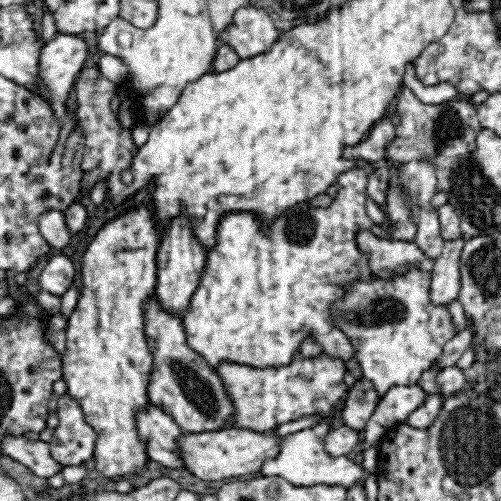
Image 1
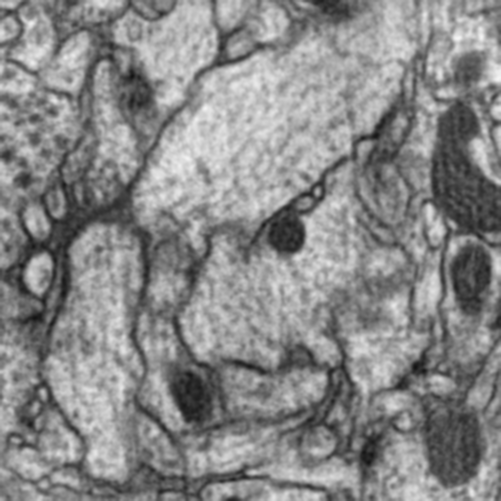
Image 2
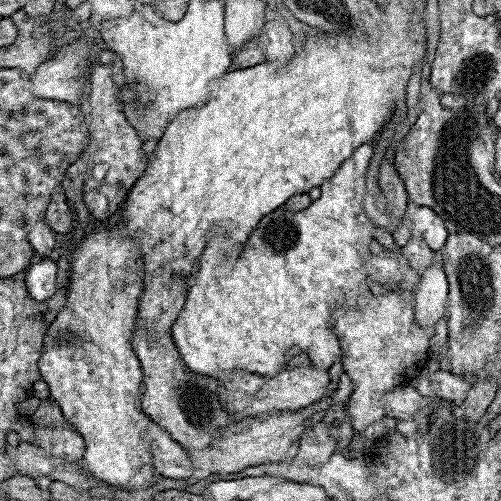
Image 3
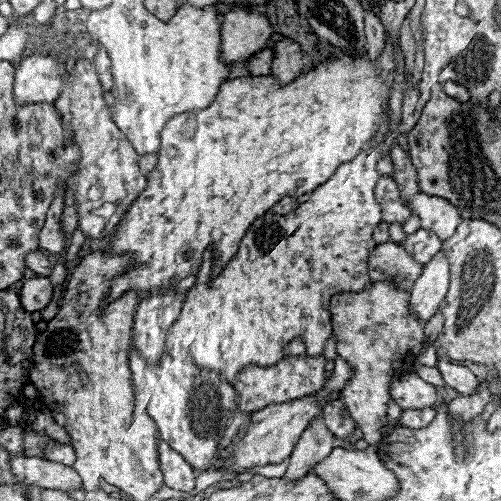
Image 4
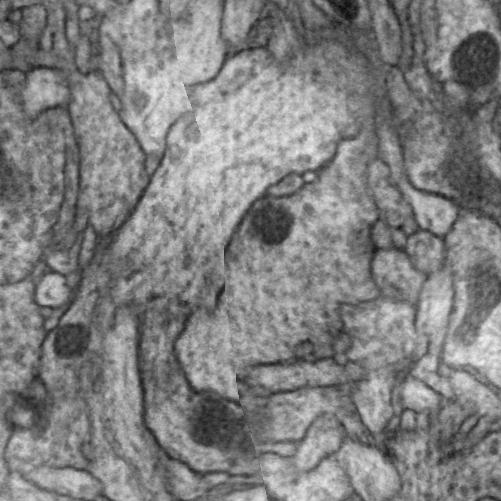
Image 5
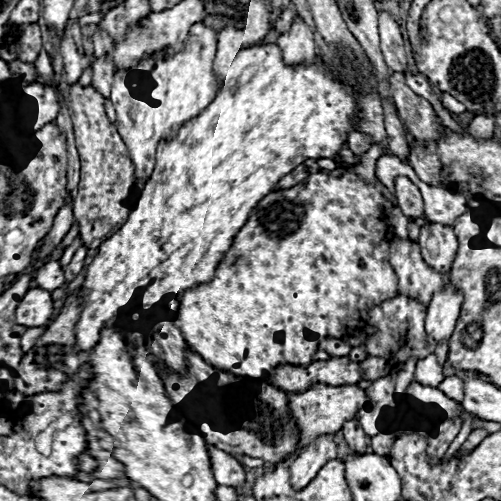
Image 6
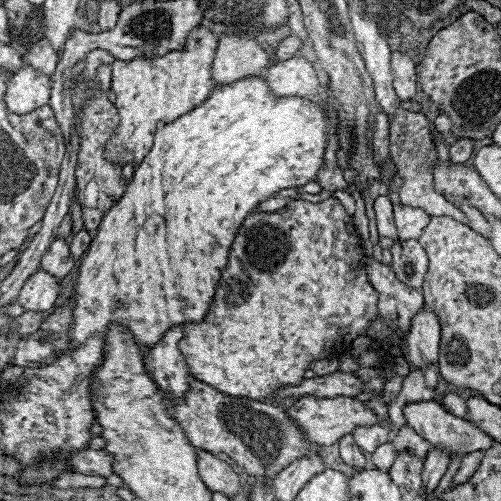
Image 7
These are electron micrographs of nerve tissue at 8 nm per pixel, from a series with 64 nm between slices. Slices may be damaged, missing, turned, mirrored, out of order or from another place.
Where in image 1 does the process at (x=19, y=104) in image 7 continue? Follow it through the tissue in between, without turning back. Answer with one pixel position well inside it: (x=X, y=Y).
(x=62, y=59)

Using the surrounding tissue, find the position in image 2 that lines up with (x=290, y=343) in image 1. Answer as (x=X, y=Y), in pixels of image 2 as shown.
(x=279, y=344)

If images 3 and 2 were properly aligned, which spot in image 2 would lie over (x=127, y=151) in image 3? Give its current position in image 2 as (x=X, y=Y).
(x=124, y=149)

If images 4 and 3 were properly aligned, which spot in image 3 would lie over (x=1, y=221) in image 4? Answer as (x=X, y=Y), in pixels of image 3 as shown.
(x=8, y=196)

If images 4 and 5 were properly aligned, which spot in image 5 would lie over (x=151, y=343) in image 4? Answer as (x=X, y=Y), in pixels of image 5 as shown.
(x=158, y=347)

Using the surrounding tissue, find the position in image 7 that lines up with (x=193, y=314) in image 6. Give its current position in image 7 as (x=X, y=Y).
(x=197, y=340)

